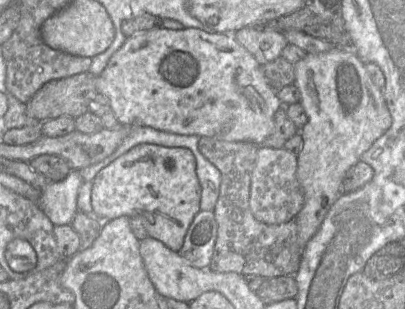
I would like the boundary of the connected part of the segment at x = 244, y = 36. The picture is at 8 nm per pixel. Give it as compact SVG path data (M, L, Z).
M245 27L233 35L262 66L281 57L282 50L289 44L284 33L278 30Z

